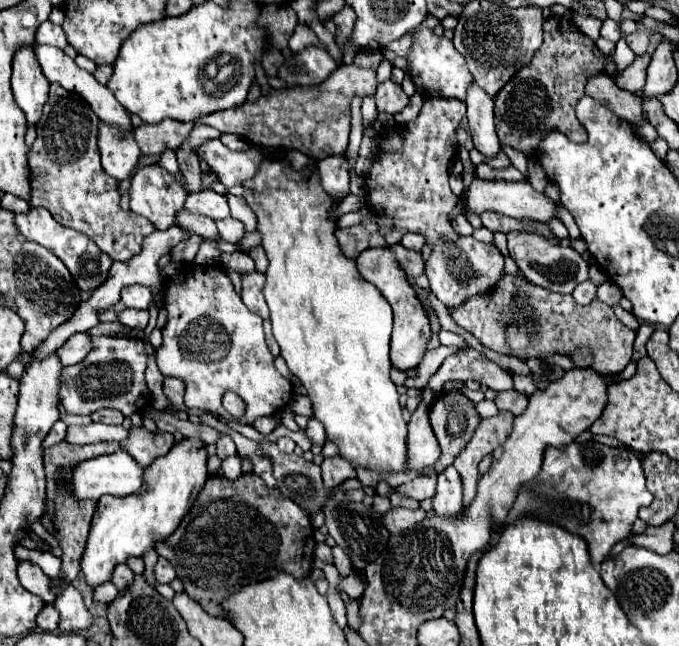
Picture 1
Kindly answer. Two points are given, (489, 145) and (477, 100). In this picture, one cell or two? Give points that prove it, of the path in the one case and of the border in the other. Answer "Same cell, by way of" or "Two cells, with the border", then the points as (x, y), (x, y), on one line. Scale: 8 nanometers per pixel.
Same cell, by way of (484, 118)

